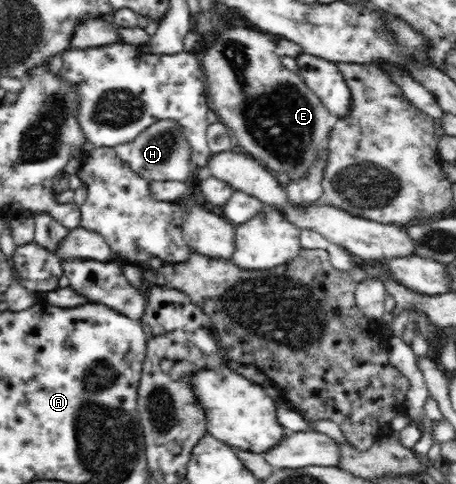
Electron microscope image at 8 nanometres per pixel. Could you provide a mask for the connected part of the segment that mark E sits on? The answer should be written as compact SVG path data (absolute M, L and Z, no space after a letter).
M229 27L206 47L202 53L202 69L207 83L207 97L212 101L213 113L232 135L238 145L258 159L270 172L285 173L290 180L306 177L310 167L320 156L321 147L327 141L330 129L337 118L332 115L321 99L304 83L302 77L288 70L274 49L276 40L269 34L253 27Z

